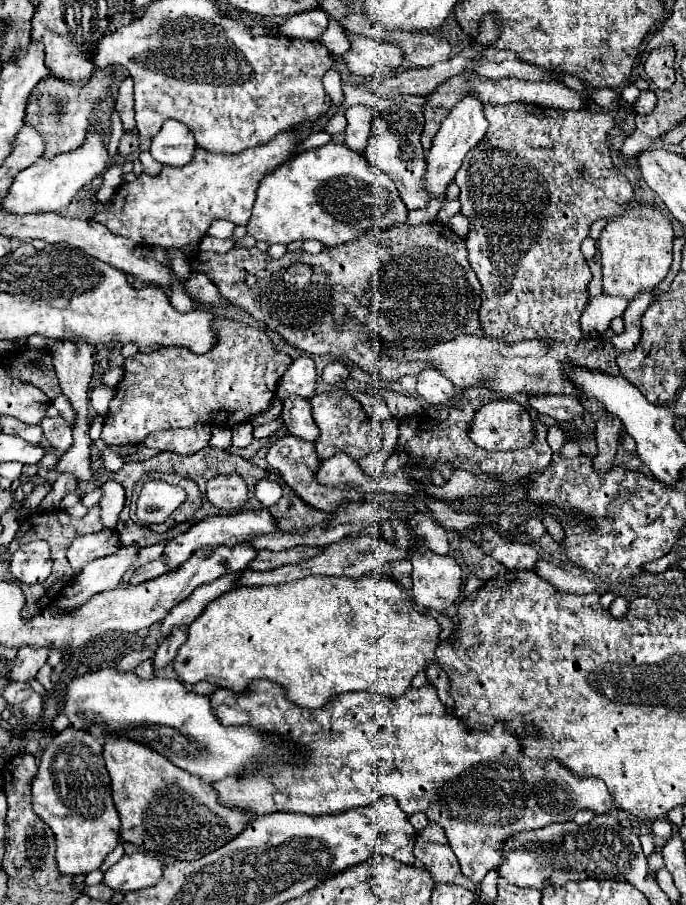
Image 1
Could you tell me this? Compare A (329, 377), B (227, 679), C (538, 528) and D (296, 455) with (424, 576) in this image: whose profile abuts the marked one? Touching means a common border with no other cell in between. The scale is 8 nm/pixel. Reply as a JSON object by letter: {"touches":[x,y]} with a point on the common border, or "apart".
{"A":"apart","B":{"touches":[416,602]},"C":"apart","D":"apart"}

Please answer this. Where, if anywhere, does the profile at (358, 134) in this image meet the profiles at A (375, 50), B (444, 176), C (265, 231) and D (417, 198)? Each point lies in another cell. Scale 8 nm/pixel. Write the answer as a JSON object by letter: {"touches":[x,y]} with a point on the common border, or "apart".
{"A":"apart","B":"apart","C":{"touches":[353,149]},"D":{"touches":[369,131]}}

